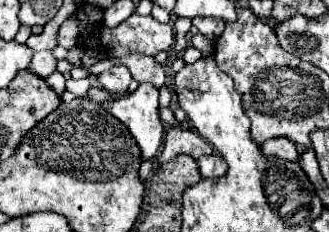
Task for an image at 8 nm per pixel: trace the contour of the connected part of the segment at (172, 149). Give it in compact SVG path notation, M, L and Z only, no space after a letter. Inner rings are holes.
M170 126L166 130L166 140L164 140L164 148L158 154L158 162L164 164L170 158L178 156L178 154L188 154L194 160L198 160L204 154L212 154L214 148L210 142L206 142L202 136L198 136L196 130L186 130L180 126Z

